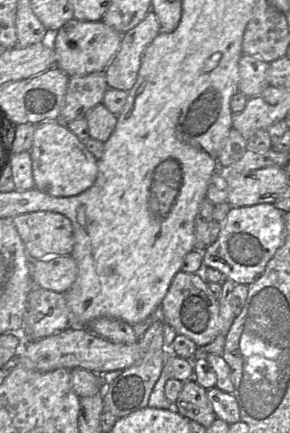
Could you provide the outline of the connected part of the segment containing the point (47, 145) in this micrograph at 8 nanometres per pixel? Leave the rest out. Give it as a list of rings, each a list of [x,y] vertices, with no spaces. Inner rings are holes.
[[[61,120],[43,121],[38,124],[29,152],[34,188],[48,195],[54,197],[79,195],[89,189],[97,178],[97,159]]]

